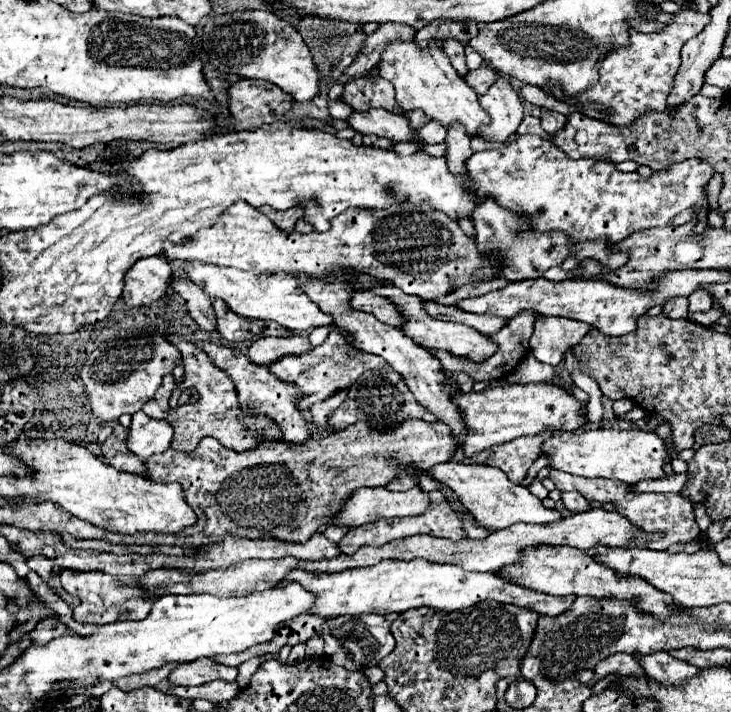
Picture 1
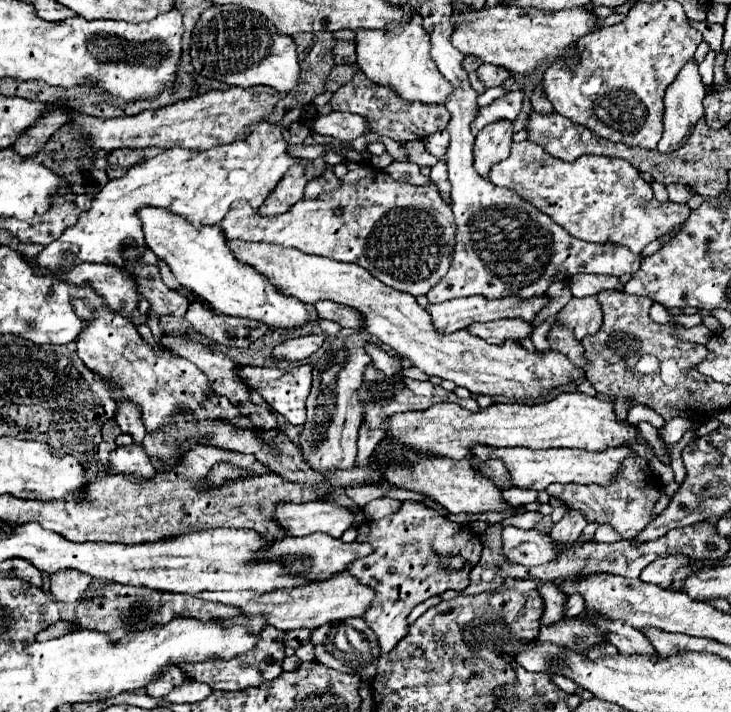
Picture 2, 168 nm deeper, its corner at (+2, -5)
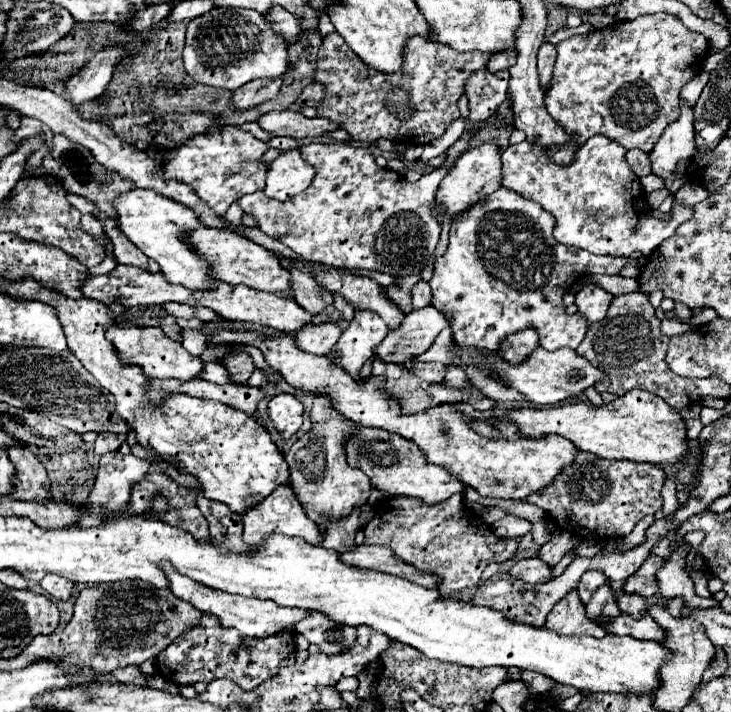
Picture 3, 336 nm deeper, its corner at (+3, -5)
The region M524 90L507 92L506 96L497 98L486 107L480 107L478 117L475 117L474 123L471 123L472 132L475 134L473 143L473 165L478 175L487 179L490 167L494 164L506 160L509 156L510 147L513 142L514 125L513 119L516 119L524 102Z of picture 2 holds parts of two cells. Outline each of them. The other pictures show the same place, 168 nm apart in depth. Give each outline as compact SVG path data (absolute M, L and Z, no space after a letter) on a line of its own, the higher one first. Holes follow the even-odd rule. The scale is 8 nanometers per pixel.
M524 90L507 92L506 96L497 98L486 107L480 107L478 117L471 123L472 132L477 135L487 124L492 124L495 120L516 119L524 102Z
M513 119L495 120L482 128L473 143L473 165L478 175L487 179L490 167L506 160L514 135Z

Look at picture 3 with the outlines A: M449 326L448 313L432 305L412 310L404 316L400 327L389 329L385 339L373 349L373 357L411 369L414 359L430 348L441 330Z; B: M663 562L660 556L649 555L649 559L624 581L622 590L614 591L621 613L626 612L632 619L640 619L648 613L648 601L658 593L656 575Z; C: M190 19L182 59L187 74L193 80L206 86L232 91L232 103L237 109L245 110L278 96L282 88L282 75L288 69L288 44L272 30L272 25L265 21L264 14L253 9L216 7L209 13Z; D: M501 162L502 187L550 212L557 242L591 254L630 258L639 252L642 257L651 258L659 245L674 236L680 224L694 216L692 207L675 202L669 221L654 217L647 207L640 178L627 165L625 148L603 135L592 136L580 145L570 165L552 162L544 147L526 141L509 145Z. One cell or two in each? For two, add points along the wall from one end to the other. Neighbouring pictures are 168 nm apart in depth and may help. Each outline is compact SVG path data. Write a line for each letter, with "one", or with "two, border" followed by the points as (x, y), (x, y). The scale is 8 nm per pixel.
A: one
B: two, border (622, 591), (636, 593), (648, 600)
C: two, border (281, 77), (256, 78), (240, 85), (233, 92)
D: one

